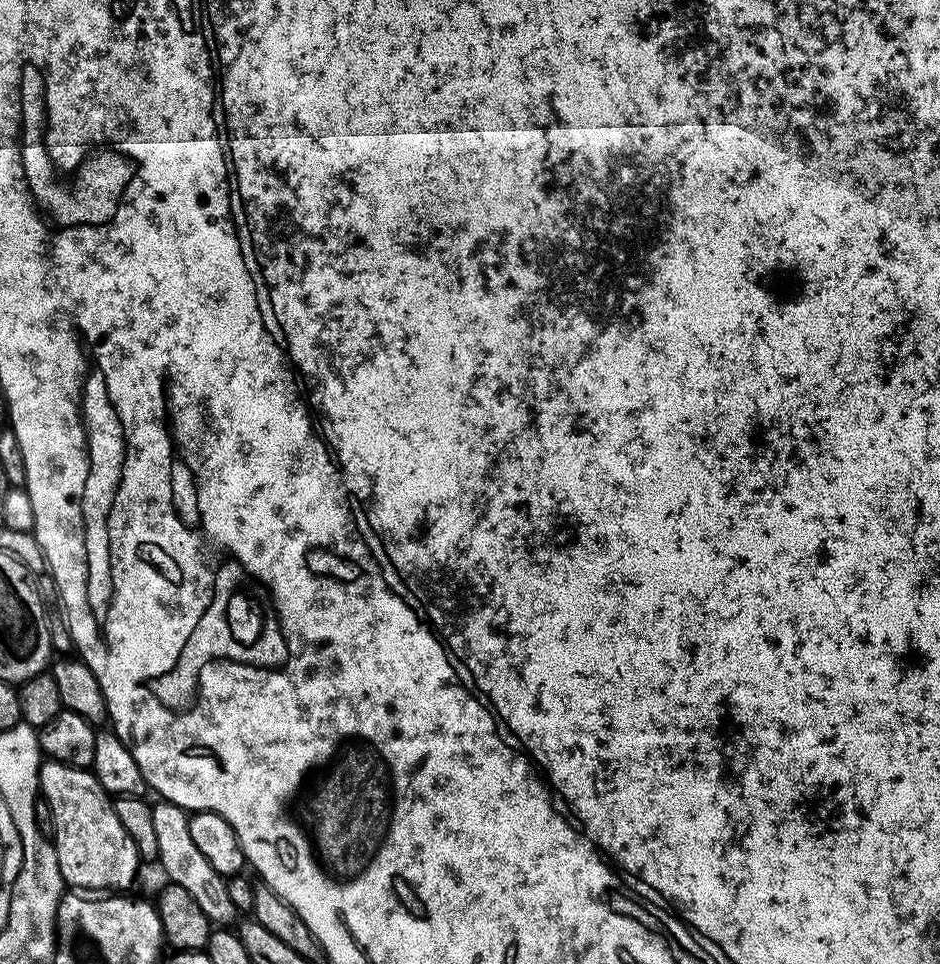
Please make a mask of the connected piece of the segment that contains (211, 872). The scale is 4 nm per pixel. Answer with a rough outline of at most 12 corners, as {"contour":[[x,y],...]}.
{"contour":[[153,803],[156,856],[167,879],[213,925],[238,916],[225,877],[206,862],[189,813]]}

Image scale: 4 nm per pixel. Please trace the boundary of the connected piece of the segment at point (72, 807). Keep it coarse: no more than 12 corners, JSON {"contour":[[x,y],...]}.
{"contour":[[41,763],[65,885],[131,889],[142,856],[95,772]]}

